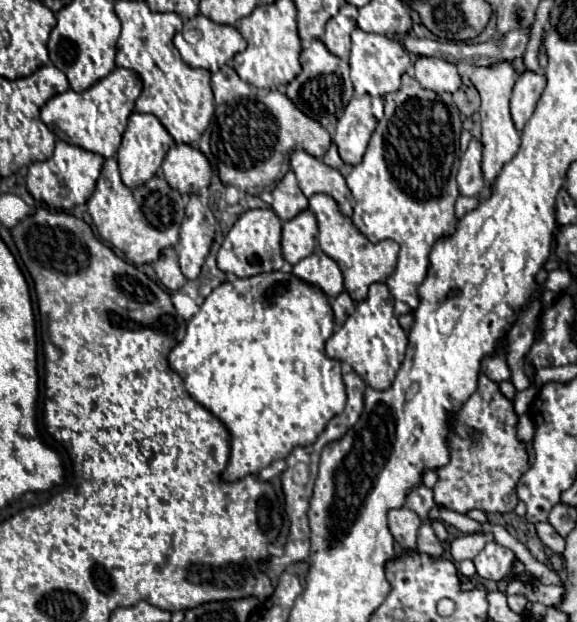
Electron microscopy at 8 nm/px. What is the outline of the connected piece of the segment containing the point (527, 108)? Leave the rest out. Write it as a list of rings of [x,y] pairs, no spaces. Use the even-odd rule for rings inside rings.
[[[526,69],[518,77],[518,81],[512,89],[512,99],[510,99],[510,111],[512,111],[512,119],[514,119],[514,125],[518,131],[532,117],[534,105],[544,91],[544,83],[546,83],[544,73],[536,73],[530,69]]]

